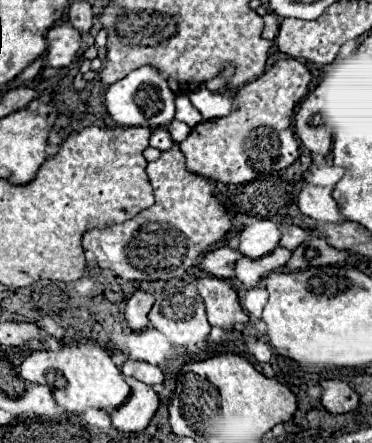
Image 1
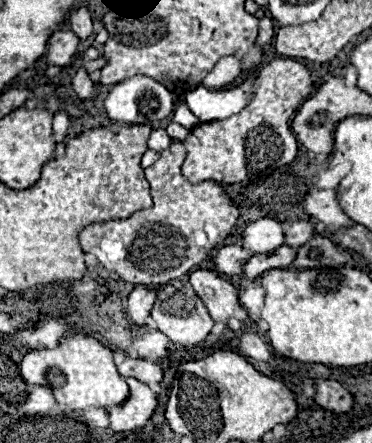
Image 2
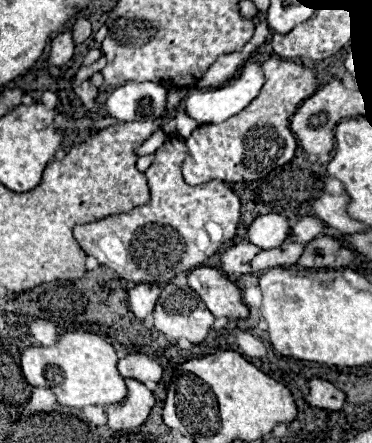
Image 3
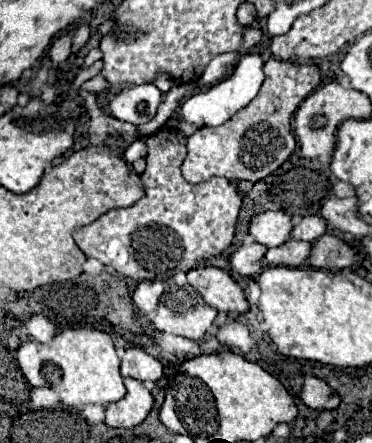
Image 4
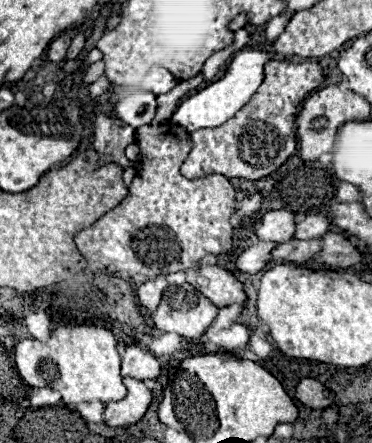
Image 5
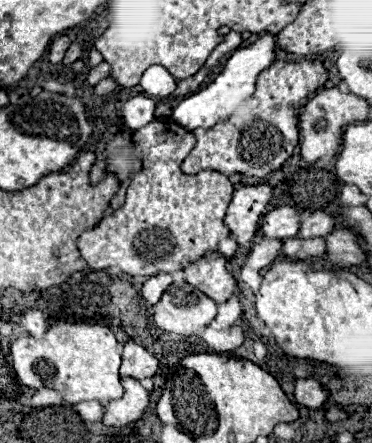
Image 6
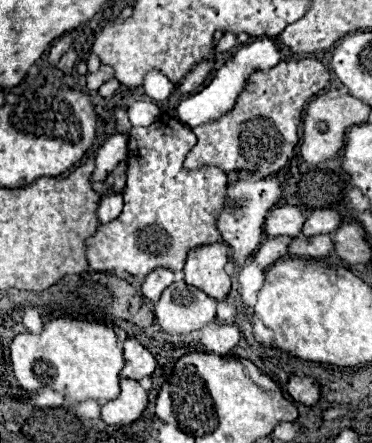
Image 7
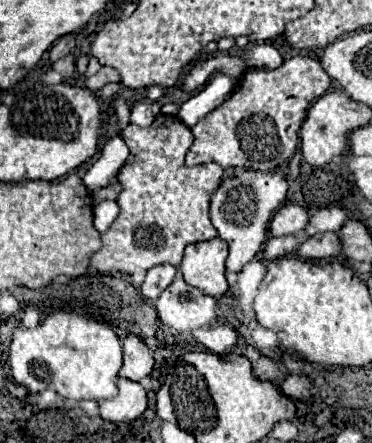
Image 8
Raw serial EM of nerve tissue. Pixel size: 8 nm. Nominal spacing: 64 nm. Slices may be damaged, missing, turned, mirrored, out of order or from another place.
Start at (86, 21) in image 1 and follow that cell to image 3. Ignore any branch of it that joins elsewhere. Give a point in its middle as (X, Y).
(82, 30)

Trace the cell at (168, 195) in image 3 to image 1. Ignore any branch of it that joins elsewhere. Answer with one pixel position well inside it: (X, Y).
(161, 244)

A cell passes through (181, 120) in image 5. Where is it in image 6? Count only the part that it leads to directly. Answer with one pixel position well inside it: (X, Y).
(219, 100)

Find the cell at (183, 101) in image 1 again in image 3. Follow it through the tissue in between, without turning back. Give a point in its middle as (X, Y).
(185, 124)

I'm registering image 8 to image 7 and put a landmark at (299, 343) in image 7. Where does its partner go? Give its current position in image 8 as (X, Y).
(299, 343)

